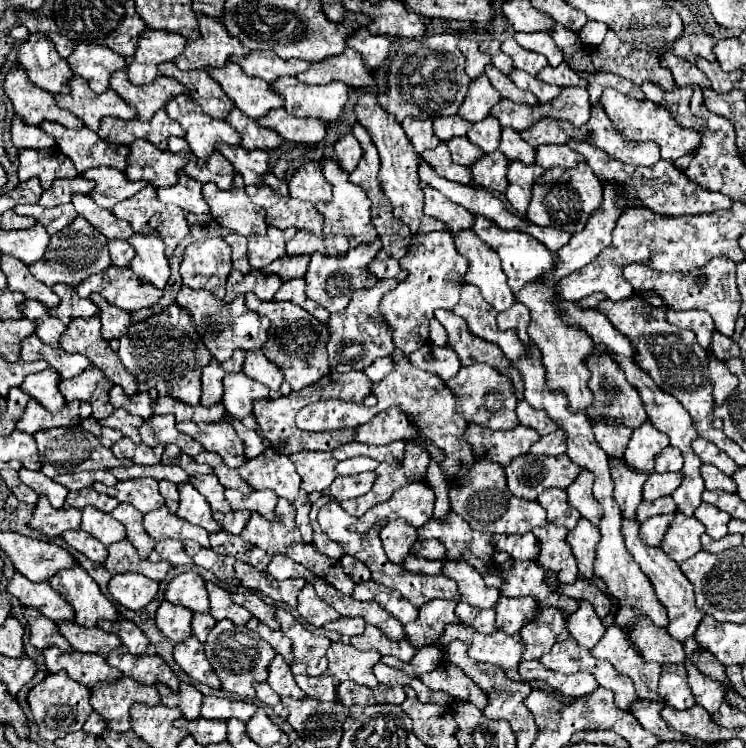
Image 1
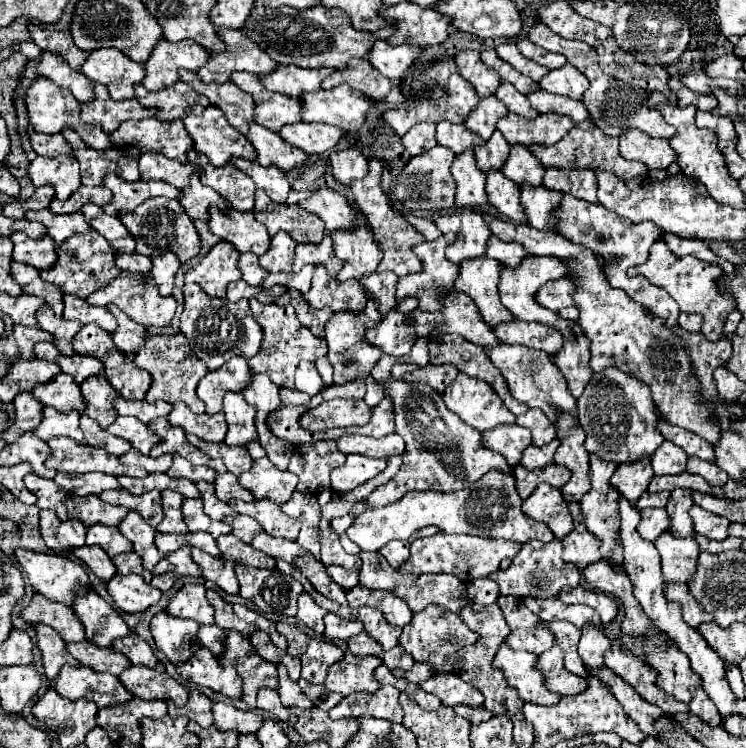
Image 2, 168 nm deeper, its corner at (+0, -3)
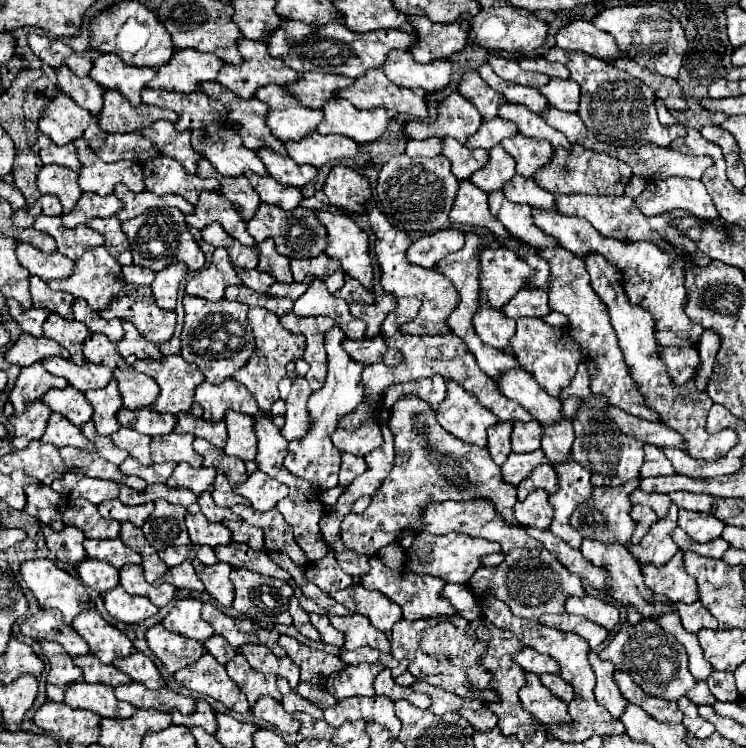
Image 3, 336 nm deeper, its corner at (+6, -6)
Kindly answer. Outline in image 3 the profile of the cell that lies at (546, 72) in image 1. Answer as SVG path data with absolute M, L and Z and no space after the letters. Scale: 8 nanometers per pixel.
M551 78L549 84L541 86L541 94L547 98L551 106L565 112L577 112L579 108L579 84L573 80Z

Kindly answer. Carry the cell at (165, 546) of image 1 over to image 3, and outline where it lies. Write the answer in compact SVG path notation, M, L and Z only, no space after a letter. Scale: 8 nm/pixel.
M185 560L183 564L175 566L175 568L169 568L165 578L157 580L157 584L163 584L163 582L169 582L177 588L187 588L187 590L197 590L197 592L203 592L205 586L203 582L199 580L199 576L195 574L195 568L191 566L191 560Z

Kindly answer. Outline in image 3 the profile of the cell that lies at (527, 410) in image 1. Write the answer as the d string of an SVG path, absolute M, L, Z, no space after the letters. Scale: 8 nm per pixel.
M537 420L515 422L513 432L511 432L511 450L513 452L533 452L541 448L541 436L543 436L543 426Z

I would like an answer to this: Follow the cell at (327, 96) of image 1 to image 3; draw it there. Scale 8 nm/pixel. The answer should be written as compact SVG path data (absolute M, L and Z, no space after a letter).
M333 98L323 110L325 122L317 132L321 134L341 134L353 138L359 144L375 142L387 130L391 116L387 110L357 110L351 102L343 98Z

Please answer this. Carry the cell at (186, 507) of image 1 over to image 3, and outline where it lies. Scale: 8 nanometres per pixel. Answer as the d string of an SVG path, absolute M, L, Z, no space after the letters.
M201 512L199 514L187 514L185 524L189 530L191 542L197 546L207 544L207 546L215 548L215 546L231 544L231 532L227 530L227 526L207 522L207 518Z

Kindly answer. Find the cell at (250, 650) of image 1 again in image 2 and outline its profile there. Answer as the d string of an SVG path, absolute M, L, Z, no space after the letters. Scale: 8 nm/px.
M227 629L225 631L225 641L223 641L223 651L217 657L219 665L223 667L235 667L237 675L243 681L243 701L253 709L255 707L255 699L257 699L257 691L261 687L269 687L269 689L277 689L277 665L271 661L265 661L255 647L251 645L251 641L233 631Z

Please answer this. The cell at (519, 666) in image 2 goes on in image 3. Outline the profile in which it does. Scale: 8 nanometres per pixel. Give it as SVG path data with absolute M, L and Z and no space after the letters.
M529 674L529 682L519 690L519 700L525 710L529 710L537 722L545 728L569 724L569 712L567 704L559 698L553 698L545 686L541 686L541 680L537 674Z

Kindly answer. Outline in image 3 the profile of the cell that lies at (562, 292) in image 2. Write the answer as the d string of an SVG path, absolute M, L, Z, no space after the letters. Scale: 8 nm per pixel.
M519 290L503 308L501 312L507 318L523 318L523 316L533 316L541 318L549 312L547 304L547 294L543 290Z

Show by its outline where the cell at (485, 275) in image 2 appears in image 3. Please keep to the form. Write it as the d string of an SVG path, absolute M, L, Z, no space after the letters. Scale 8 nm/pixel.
M481 298L481 310L475 314L473 324L475 324L475 330L477 330L479 338L485 344L489 344L493 348L499 348L505 354L513 356L513 348L511 348L509 342L511 342L513 332L515 332L515 320L505 318L499 310L491 308L485 302L485 298Z

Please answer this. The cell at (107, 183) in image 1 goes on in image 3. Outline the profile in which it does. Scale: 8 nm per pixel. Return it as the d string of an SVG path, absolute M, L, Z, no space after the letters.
M117 186L117 190L113 194L117 198L121 198L121 202L125 202L125 210L121 210L121 214L117 214L117 218L121 222L143 214L147 208L169 208L169 206L173 206L173 208L179 208L183 214L193 214L195 212L193 204L189 204L185 198L175 196L175 194L157 196L157 194L147 192L147 190L141 192L141 194L135 194L127 186Z

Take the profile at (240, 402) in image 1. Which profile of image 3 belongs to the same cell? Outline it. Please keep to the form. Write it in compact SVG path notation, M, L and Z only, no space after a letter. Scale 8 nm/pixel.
M227 414L225 416L229 440L225 444L225 454L235 456L243 462L255 460L257 454L257 436L255 436L255 420L245 414Z

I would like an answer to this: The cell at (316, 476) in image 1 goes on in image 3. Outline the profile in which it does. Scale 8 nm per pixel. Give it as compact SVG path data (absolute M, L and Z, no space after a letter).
M335 326L335 330L329 330L329 334L325 334L329 374L327 374L325 386L321 390L313 392L311 398L309 398L311 426L309 426L307 434L301 440L289 442L287 456L285 456L285 468L291 474L307 480L317 494L323 494L325 490L339 484L337 482L337 472L339 472L341 452L337 452L335 446L331 444L331 432L337 428L341 416L353 412L363 402L363 384L361 384L363 366L359 362L353 362L345 354L345 350L341 348L343 340L345 340L345 334L341 334L341 328L337 328L337 326Z

